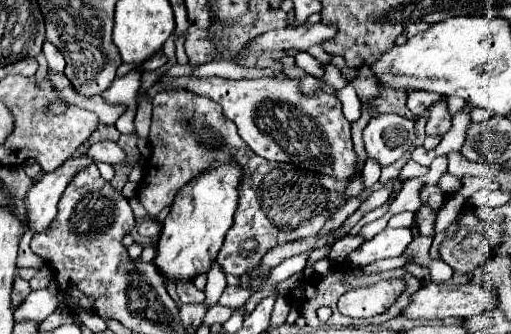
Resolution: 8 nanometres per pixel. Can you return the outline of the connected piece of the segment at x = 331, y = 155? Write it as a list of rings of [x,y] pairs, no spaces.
[[[160,76],[158,84],[164,88],[186,88],[194,94],[204,94],[212,100],[216,100],[224,116],[232,120],[238,126],[238,134],[242,140],[262,158],[266,160],[286,160],[286,162],[310,162],[316,164],[318,172],[336,176],[336,178],[350,178],[356,172],[356,152],[350,136],[350,122],[342,114],[342,104],[334,94],[316,92],[316,94],[302,94],[298,80],[294,78],[258,78],[258,80],[226,80],[226,78],[188,78],[188,76]]]

